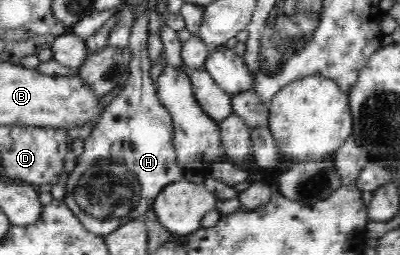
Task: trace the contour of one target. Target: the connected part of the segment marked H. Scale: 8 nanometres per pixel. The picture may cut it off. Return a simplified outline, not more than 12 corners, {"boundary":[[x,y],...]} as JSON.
{"boundary":[[150,76],[130,77],[83,141],[64,203],[91,232],[139,219],[184,178]]}

